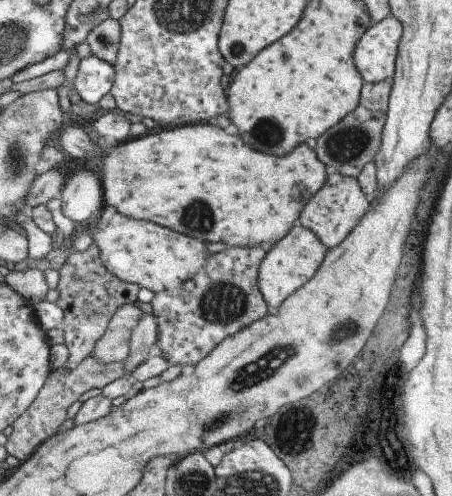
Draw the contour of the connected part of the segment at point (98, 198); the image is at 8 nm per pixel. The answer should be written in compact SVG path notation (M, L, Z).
M85 169L71 171L67 185L59 193L59 199L63 201L65 215L79 225L87 221L93 213L101 213L105 209L107 199L103 177L99 179L95 173Z

